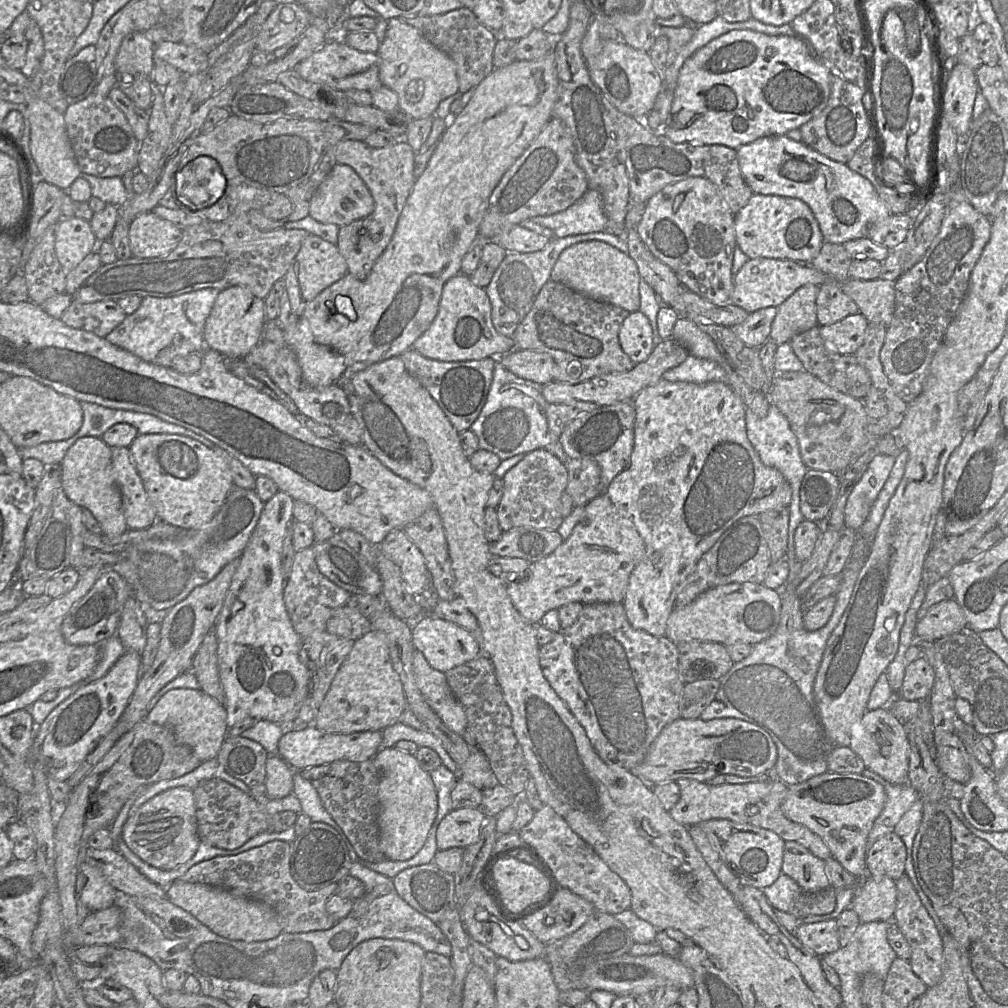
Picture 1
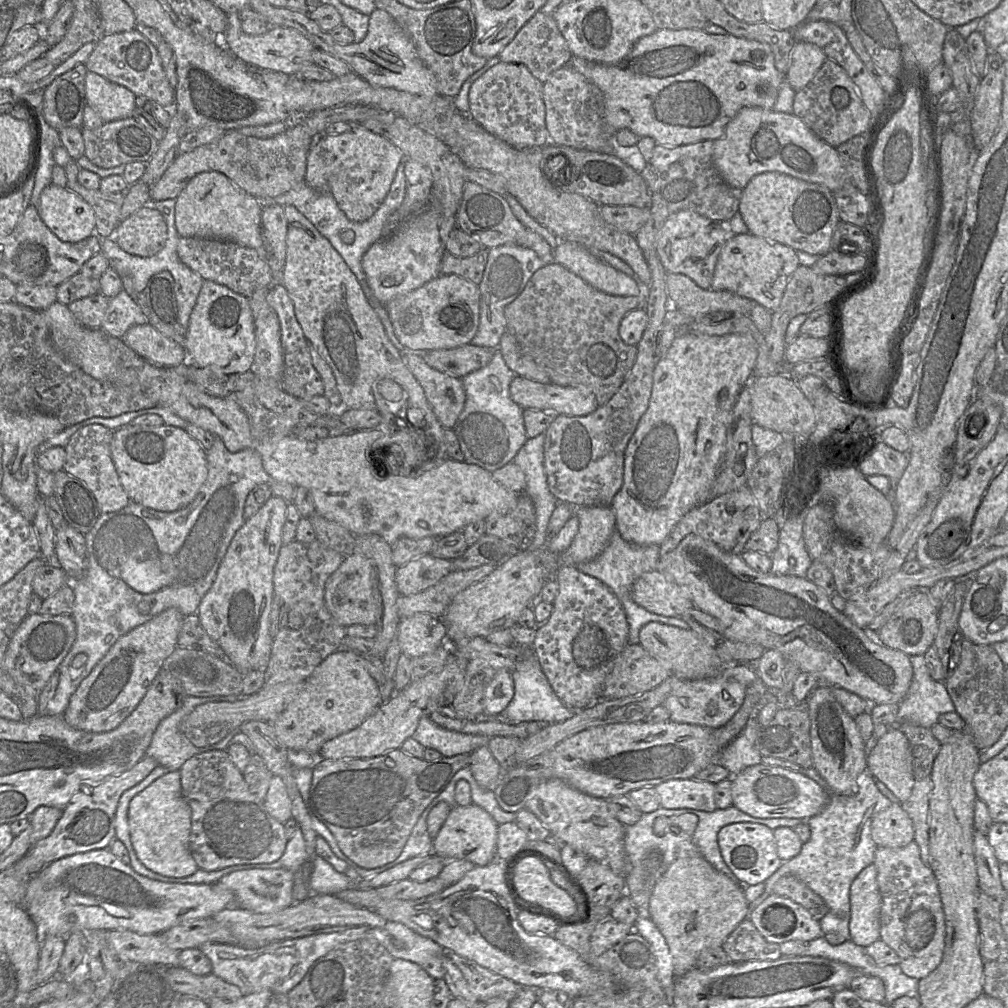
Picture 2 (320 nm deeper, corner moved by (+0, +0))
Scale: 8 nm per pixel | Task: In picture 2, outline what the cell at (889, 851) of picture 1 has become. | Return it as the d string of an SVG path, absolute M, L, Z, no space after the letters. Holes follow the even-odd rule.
M892 803L873 817L871 836L879 848L905 847L914 841L912 820L901 804Z

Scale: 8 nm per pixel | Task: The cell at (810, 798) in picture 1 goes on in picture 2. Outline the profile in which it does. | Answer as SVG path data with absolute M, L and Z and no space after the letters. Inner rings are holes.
M763 763L747 767L732 776L733 806L756 818L807 820L825 808L830 795L828 789L801 773Z

